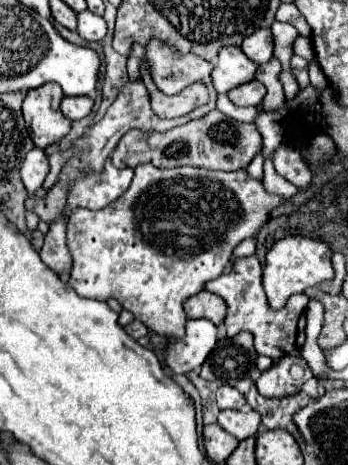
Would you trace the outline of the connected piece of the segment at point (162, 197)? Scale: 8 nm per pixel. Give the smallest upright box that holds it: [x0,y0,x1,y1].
[68,165,284,337]

